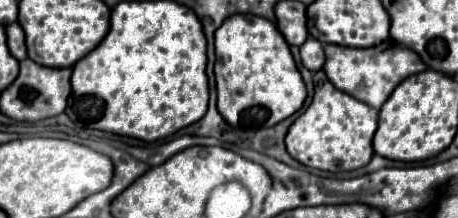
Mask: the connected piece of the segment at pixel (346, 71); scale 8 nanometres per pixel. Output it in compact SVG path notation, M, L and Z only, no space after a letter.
M382 42L374 48L346 48L346 46L336 46L336 44L326 44L326 64L324 70L330 78L330 82L354 96L356 100L362 100L366 104L370 104L372 108L380 108L388 96L392 94L392 90L408 76L418 74L422 70L426 70L424 62L420 60L420 56L408 48L398 48L394 42Z

